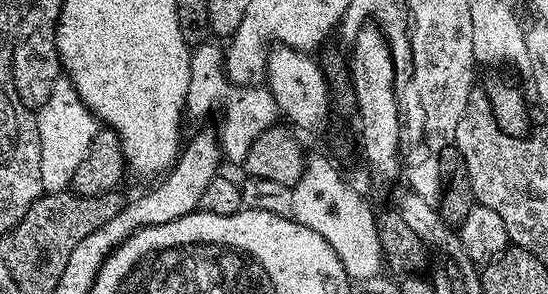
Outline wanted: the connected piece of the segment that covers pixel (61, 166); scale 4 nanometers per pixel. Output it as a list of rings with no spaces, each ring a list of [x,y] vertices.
[[[67,77],[55,81],[51,89],[51,97],[42,107],[36,108],[37,128],[39,129],[39,173],[41,174],[42,192],[58,192],[66,190],[72,184],[75,169],[79,169],[79,161],[87,157],[87,149],[91,149],[91,141],[99,130],[99,120],[87,104],[81,100],[73,83]]]

